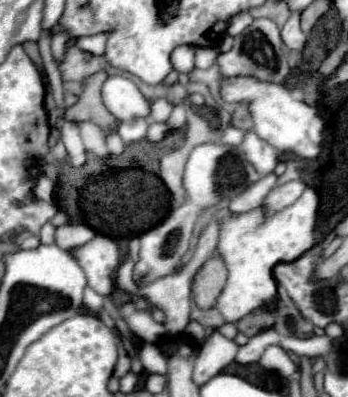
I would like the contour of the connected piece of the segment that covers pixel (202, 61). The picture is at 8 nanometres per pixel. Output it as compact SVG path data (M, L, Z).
M198 47L196 49L196 65L198 65L198 69L208 69L210 65L214 65L216 63L216 57L218 57L218 51L216 49L202 49L202 47Z

